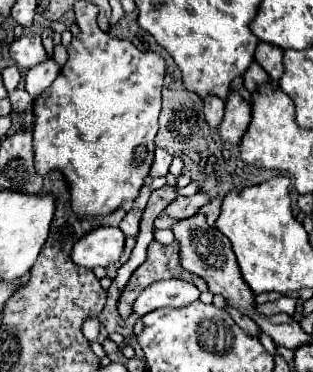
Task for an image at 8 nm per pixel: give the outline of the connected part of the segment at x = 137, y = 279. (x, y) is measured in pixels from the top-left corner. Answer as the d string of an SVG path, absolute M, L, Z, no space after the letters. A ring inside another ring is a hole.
M152 241L148 245L148 257L146 261L132 273L128 285L124 287L124 291L120 293L118 299L118 313L122 317L132 315L132 303L134 299L142 293L142 289L146 289L148 285L152 285L158 279L182 279L182 281L196 281L196 287L200 291L208 291L208 285L201 277L182 269L180 261L178 261L178 243L170 243L170 245L162 245Z

